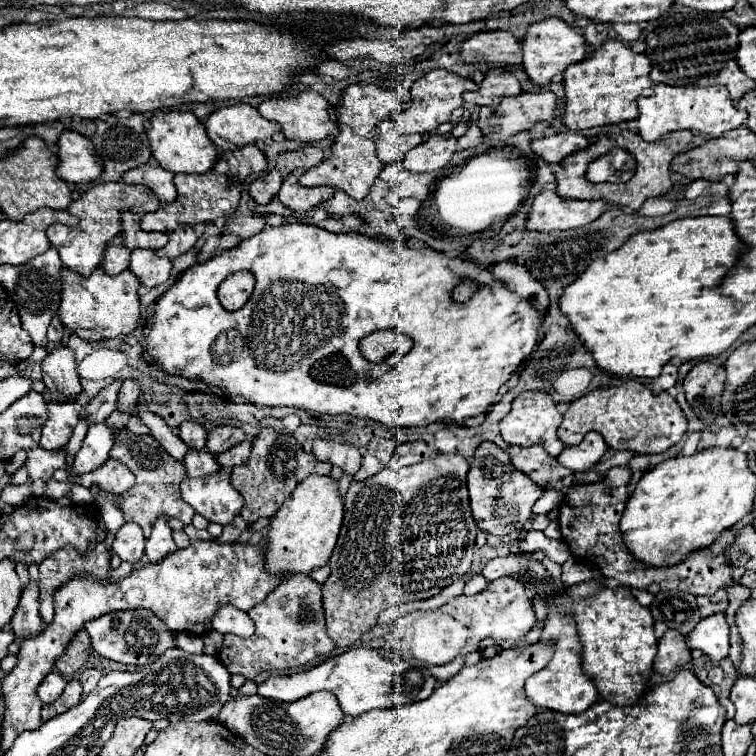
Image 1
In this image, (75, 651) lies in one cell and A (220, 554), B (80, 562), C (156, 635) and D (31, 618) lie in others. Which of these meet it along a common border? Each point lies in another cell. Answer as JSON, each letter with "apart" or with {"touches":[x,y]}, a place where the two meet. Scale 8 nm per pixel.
{"A":{"touches":[66,648]},"B":"apart","C":{"touches":[89,637]},"D":"apart"}

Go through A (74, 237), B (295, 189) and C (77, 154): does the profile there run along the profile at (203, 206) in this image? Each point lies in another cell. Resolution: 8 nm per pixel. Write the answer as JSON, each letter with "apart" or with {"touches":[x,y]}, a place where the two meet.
{"A":{"touches":[153,211]},"B":"apart","C":"apart"}

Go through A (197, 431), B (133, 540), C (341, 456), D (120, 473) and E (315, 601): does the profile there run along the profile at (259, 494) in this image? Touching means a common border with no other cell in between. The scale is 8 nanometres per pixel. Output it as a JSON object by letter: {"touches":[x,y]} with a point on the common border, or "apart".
{"A":"apart","B":"apart","C":{"touches":[321,460]},"D":"apart","E":"apart"}

